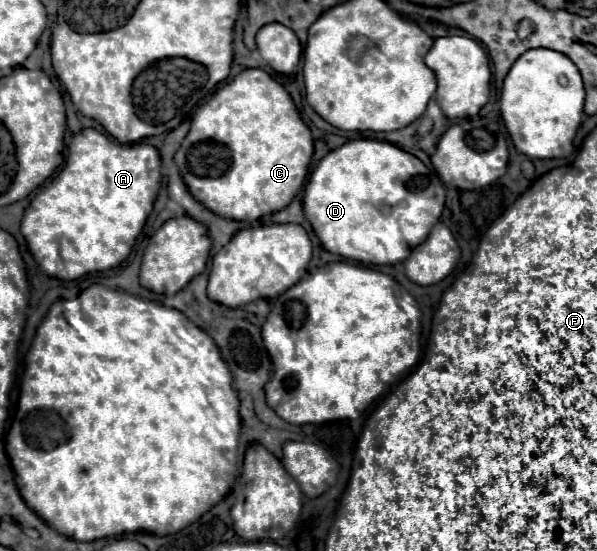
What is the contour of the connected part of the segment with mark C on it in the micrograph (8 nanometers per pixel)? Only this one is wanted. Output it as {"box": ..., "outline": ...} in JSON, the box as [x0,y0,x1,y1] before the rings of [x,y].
{"box":[174,82,314,220],"outline":[[[228,82],[200,106],[192,128],[182,140],[174,160],[190,194],[210,212],[230,220],[258,220],[286,208],[304,187],[312,160],[314,142],[310,128],[302,122],[290,94],[278,82]]]}

